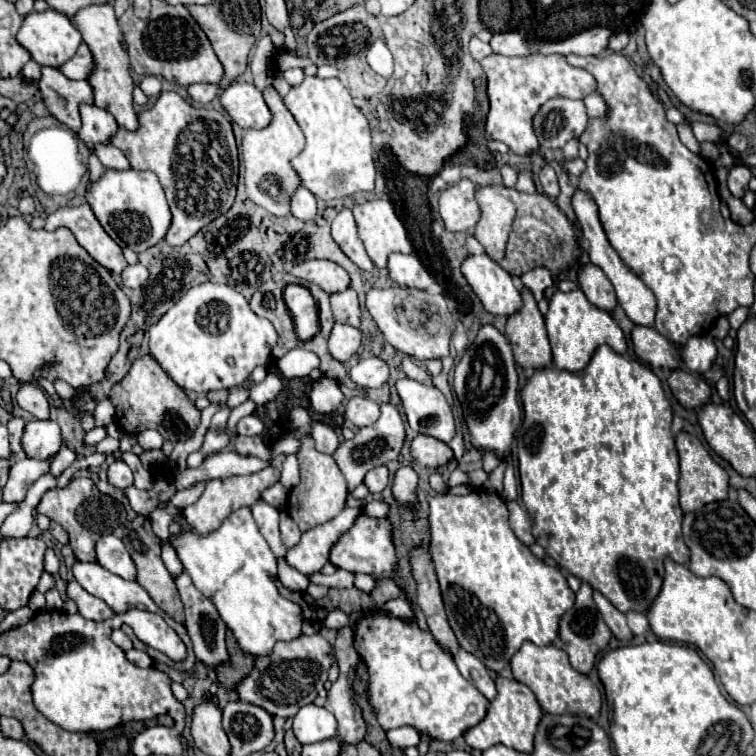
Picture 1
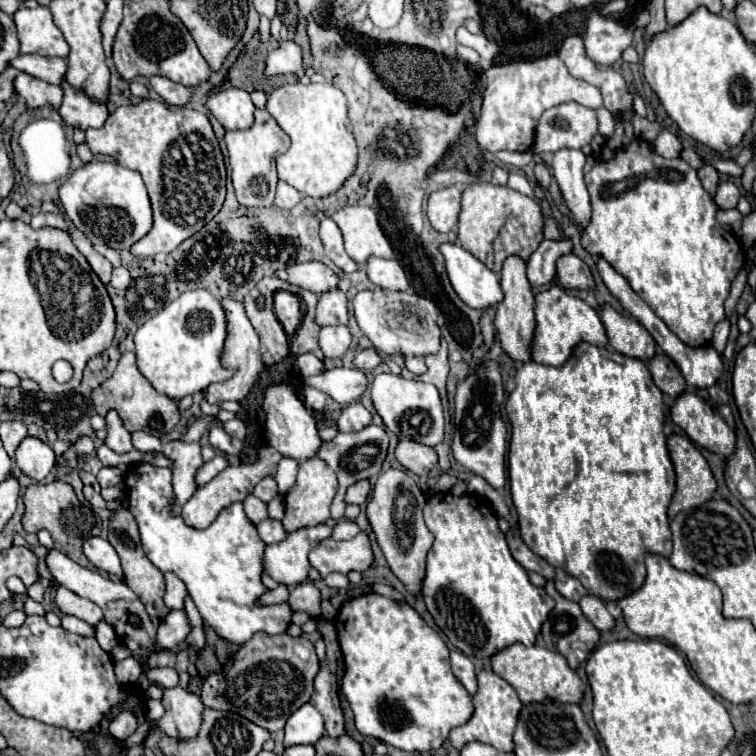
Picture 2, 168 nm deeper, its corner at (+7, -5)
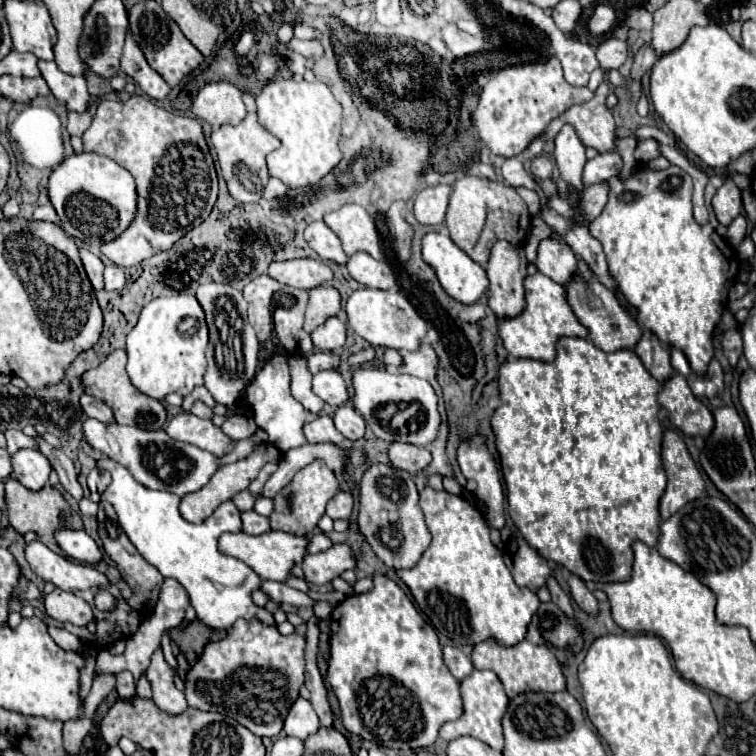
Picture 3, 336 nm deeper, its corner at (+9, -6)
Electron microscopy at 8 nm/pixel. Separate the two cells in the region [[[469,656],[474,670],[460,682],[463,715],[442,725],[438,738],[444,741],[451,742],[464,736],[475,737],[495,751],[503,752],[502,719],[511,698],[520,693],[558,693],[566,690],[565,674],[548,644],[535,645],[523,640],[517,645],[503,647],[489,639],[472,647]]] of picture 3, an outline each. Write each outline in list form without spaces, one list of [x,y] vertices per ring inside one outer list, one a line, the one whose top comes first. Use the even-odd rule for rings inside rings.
[[[489,639],[478,643],[469,653],[474,669],[496,673],[509,700],[520,693],[558,693],[566,690],[566,678],[557,656],[548,644],[535,645],[523,640],[517,645],[503,647]]]
[[[474,669],[471,675],[468,675],[460,682],[460,687],[463,715],[455,721],[448,721],[448,723],[443,724],[441,730],[439,730],[438,738],[451,742],[458,737],[475,737],[475,739],[483,741],[495,751],[503,752],[504,732],[502,719],[510,700],[505,693],[501,680],[493,671]]]

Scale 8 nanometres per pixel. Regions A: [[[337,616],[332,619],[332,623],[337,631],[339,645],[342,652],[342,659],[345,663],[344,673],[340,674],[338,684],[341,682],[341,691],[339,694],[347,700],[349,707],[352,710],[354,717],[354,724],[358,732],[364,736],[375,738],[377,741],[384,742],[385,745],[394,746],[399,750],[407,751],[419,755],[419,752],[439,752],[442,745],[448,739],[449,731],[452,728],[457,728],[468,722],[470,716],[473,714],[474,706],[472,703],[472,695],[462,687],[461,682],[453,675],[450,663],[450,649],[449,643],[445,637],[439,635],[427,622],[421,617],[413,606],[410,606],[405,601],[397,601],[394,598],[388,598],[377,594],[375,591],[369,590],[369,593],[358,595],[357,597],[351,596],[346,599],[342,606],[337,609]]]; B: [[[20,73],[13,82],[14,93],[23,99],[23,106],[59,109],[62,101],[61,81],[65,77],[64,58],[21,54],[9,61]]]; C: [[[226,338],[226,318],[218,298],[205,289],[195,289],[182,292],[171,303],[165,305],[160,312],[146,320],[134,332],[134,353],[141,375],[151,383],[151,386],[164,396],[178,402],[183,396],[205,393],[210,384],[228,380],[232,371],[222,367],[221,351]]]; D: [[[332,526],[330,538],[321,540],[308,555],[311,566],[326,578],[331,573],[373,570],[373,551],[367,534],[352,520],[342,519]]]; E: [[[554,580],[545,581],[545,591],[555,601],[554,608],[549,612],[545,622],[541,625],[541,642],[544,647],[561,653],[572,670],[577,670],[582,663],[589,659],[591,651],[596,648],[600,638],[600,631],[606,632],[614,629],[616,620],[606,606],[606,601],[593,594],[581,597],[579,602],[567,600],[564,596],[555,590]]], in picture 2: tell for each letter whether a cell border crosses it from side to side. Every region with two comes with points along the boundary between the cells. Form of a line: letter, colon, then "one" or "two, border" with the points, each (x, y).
A: one
B: two, border (20, 72), (25, 71), (30, 75), (60, 85)
C: one
D: two, border (359, 531), (348, 539), (337, 540), (332, 537), (330, 538)
E: two, border (578, 602), (583, 615), (599, 631)

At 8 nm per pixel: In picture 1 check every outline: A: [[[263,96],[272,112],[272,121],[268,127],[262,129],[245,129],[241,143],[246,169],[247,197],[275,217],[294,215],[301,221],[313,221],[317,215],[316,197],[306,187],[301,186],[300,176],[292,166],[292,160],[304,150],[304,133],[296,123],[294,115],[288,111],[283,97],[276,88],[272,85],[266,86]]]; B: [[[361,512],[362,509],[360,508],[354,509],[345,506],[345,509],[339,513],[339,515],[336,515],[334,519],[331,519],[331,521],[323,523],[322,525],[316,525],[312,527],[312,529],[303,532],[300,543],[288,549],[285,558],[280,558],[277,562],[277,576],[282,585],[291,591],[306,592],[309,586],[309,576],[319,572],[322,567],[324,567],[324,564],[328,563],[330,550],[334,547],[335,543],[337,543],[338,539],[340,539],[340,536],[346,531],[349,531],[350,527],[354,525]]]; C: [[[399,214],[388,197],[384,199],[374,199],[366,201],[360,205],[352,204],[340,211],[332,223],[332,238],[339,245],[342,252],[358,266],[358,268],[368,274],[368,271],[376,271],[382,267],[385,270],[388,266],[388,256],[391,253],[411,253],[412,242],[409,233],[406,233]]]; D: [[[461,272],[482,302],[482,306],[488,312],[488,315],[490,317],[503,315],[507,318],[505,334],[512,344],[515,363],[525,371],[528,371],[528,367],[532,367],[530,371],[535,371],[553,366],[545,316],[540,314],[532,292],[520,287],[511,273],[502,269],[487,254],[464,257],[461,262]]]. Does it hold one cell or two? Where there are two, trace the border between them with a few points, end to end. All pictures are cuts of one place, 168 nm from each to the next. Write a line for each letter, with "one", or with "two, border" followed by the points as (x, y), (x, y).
A: two, border (301, 186), (291, 197), (291, 214)
B: two, border (285, 558), (292, 566), (308, 576)
C: two, border (350, 206), (357, 224), (359, 238), (376, 269)
D: two, border (521, 287), (521, 307), (506, 317)

